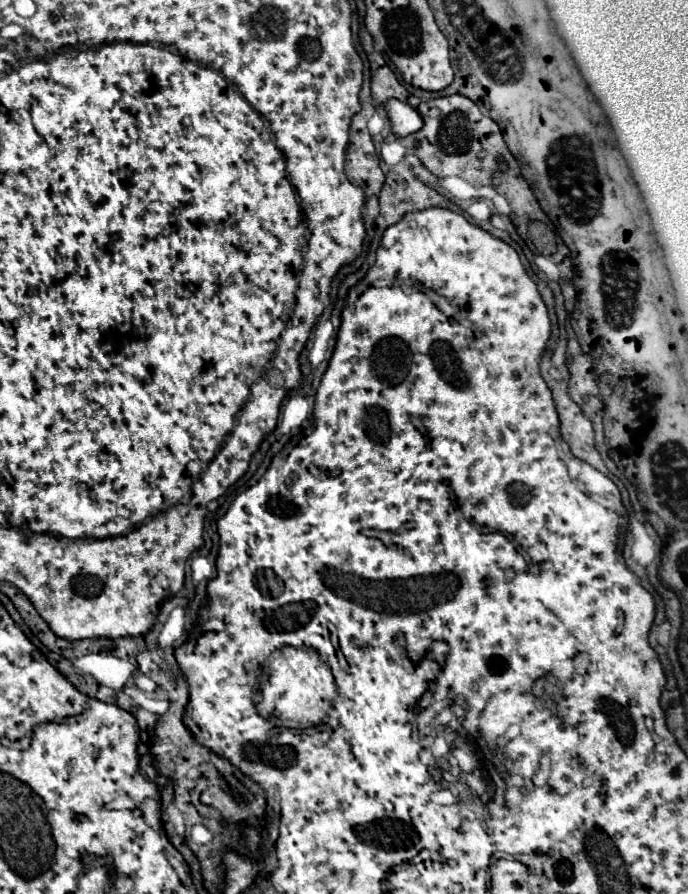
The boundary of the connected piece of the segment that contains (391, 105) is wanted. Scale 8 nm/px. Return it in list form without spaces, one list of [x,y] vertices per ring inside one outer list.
[[[389,100],[385,106],[387,106],[387,114],[389,114],[389,120],[391,120],[393,132],[397,136],[417,132],[423,126],[419,112],[415,112],[409,104],[399,102],[399,100]]]

